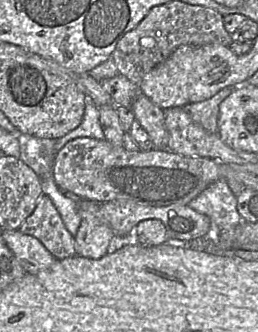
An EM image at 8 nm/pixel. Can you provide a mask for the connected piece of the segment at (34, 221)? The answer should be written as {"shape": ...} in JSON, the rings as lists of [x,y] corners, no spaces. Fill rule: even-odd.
{"shape":[[[45,194],[39,198],[34,211],[18,231],[38,239],[55,259],[76,255],[73,235],[66,229],[51,199]]]}

